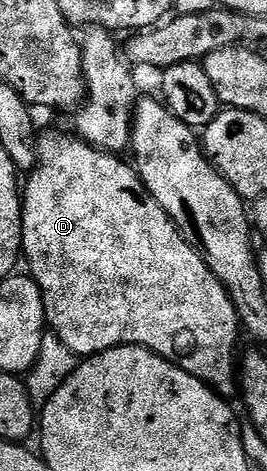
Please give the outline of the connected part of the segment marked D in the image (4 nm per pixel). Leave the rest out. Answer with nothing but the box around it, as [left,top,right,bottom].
[21,132,241,398]

